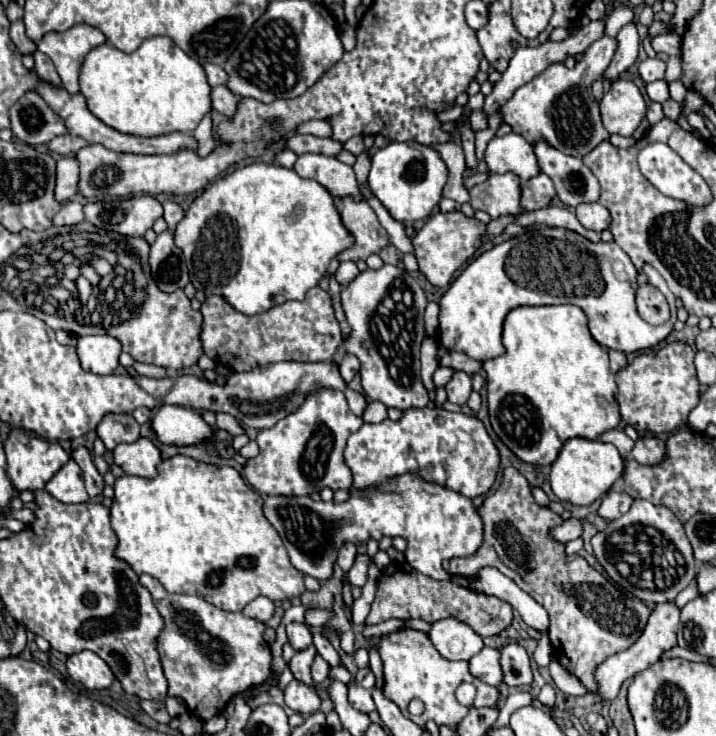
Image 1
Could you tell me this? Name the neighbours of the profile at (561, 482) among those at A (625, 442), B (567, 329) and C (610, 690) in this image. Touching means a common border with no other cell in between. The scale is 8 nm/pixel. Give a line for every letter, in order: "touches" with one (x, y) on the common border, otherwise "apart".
A: touches (616, 448)
B: touches (569, 439)
C: apart

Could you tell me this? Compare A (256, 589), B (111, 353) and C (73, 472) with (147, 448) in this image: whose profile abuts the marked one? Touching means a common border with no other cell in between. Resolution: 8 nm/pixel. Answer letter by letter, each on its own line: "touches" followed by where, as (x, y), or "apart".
A: touches (145, 477)
B: apart
C: apart

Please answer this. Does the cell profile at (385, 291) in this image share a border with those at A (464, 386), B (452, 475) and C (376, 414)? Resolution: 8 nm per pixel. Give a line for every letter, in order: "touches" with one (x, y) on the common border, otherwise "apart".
A: apart
B: touches (415, 408)
C: touches (379, 401)

